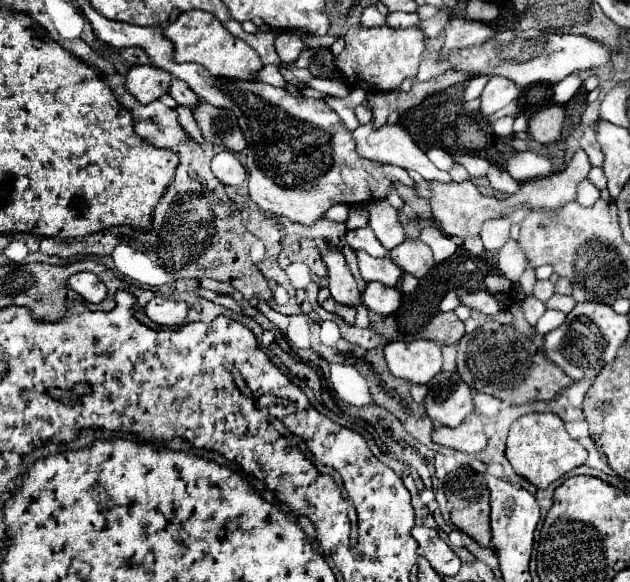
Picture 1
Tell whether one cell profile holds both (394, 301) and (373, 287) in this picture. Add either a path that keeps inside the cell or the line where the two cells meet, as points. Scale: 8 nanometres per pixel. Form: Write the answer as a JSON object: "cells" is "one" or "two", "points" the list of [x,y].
{"cells":"one","points":[[382,297]]}

